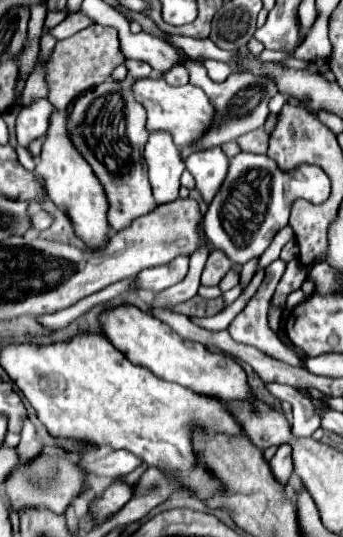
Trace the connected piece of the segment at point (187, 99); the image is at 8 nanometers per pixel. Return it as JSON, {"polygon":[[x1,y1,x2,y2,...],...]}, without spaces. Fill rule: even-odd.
{"polygon":[[147,77,147,79,139,79,133,83,131,87,133,97,137,103,141,103,147,111,147,131,167,131,173,137,173,143,183,149,185,145,189,145,189,141,197,141,197,137,201,137,201,133,205,133,205,125,209,125,209,117,213,117,213,107,209,103,209,99,205,97,205,93,201,93,201,89,189,85,183,87,171,87,167,85,165,79,157,77]]}

